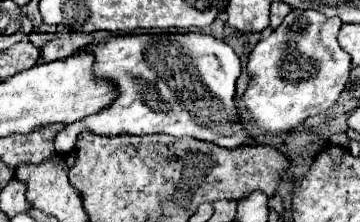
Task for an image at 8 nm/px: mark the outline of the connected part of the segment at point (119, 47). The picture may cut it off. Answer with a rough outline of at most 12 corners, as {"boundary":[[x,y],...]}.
{"boundary":[[202,32],[88,44],[118,98],[68,124],[248,142],[234,108],[240,58]]}

